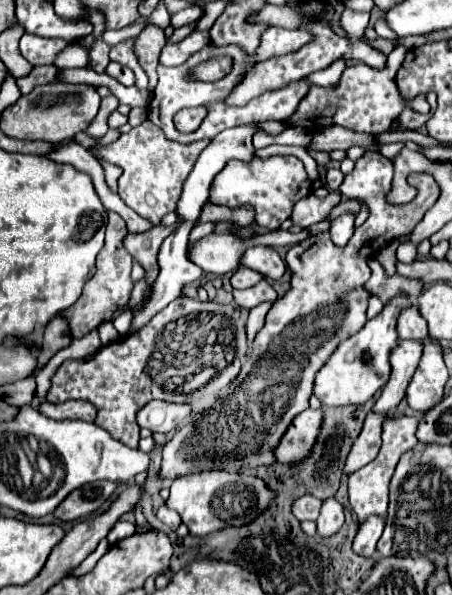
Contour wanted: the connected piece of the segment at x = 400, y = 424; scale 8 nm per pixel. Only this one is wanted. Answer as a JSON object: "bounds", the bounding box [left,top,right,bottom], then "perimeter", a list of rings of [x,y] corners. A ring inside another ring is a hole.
{"bounds":[349,415,419,525],"perimeter":[[[405,415],[389,417],[383,423],[383,445],[379,449],[379,455],[367,467],[361,467],[349,477],[349,503],[353,513],[357,515],[359,525],[363,525],[363,521],[367,521],[367,517],[371,515],[379,515],[379,517],[387,515],[387,495],[389,495],[391,473],[395,471],[399,457],[417,445],[417,437],[415,437],[417,425],[419,425],[417,417],[405,417]]]}

